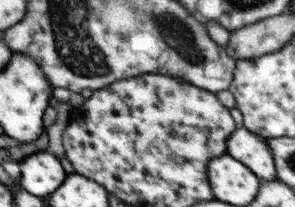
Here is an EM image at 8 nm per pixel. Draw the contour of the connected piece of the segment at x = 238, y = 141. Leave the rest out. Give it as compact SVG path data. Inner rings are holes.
M237 127L227 141L227 154L242 162L261 180L277 178L274 156L266 140L246 127Z

